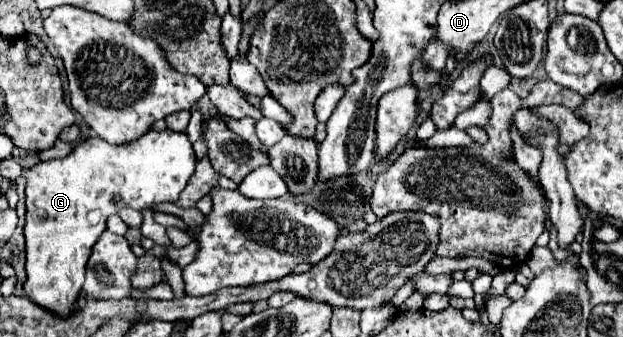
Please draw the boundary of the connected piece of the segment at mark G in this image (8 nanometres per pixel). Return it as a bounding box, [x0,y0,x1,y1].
[24,131,196,315]

